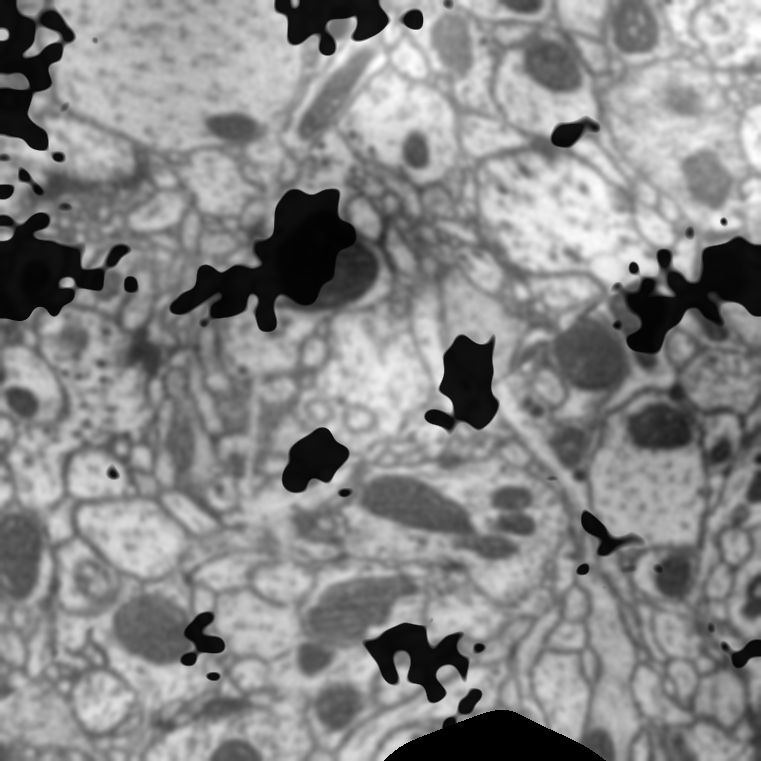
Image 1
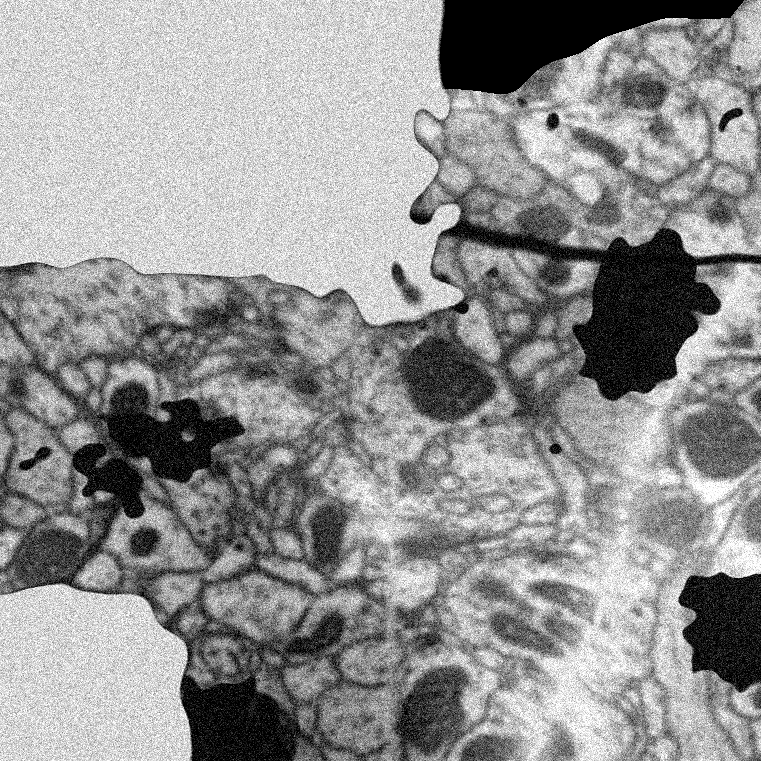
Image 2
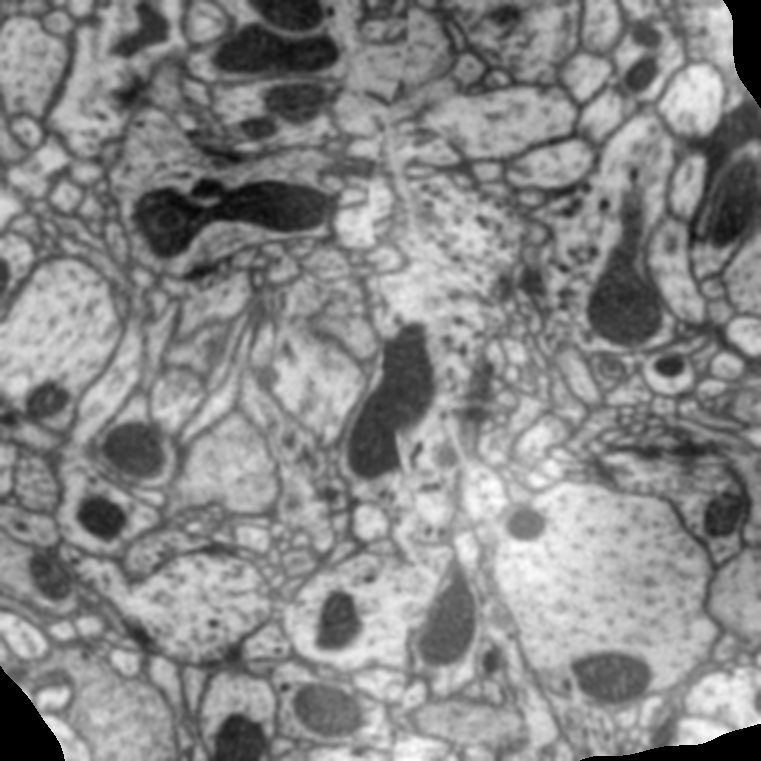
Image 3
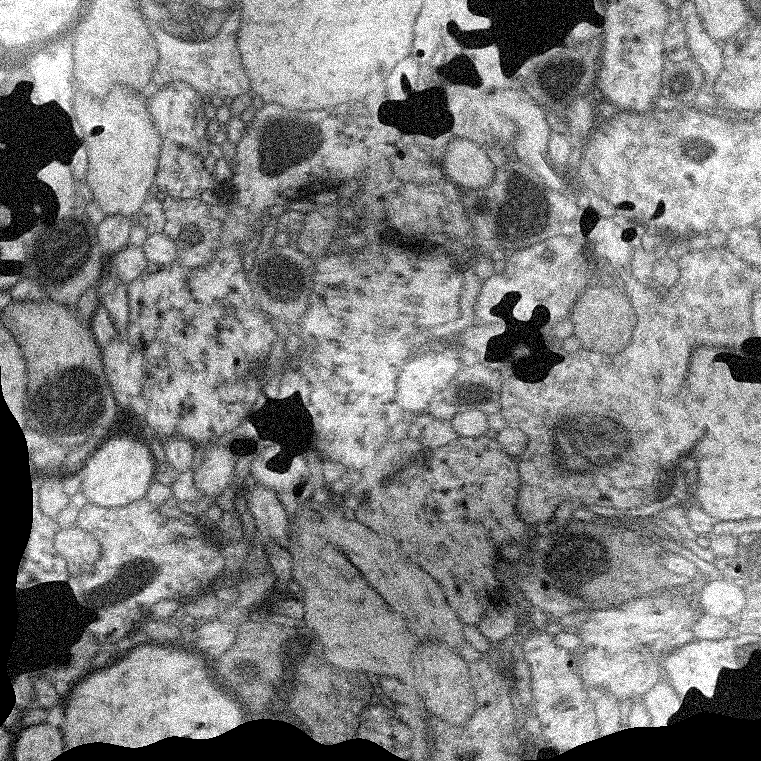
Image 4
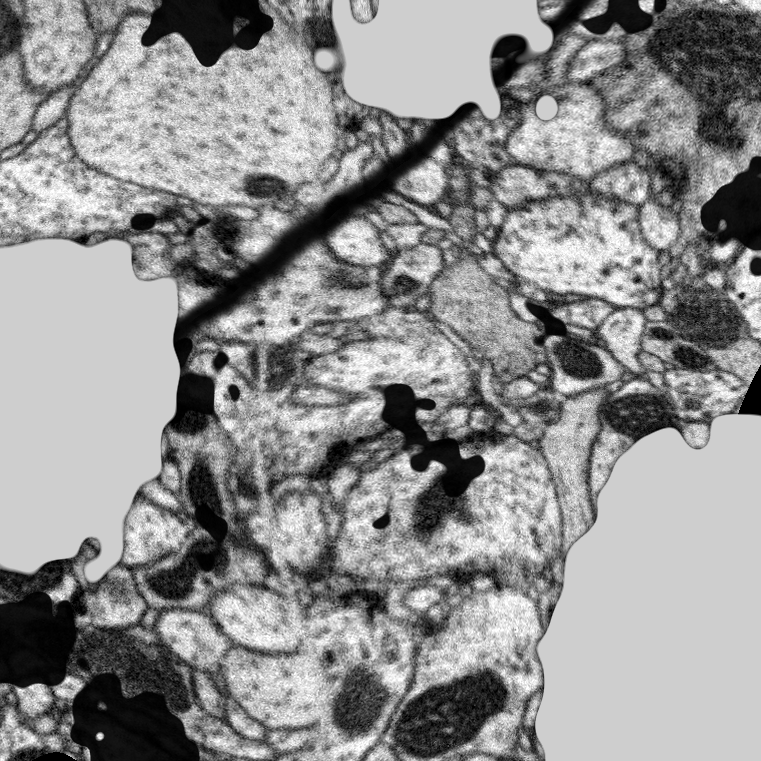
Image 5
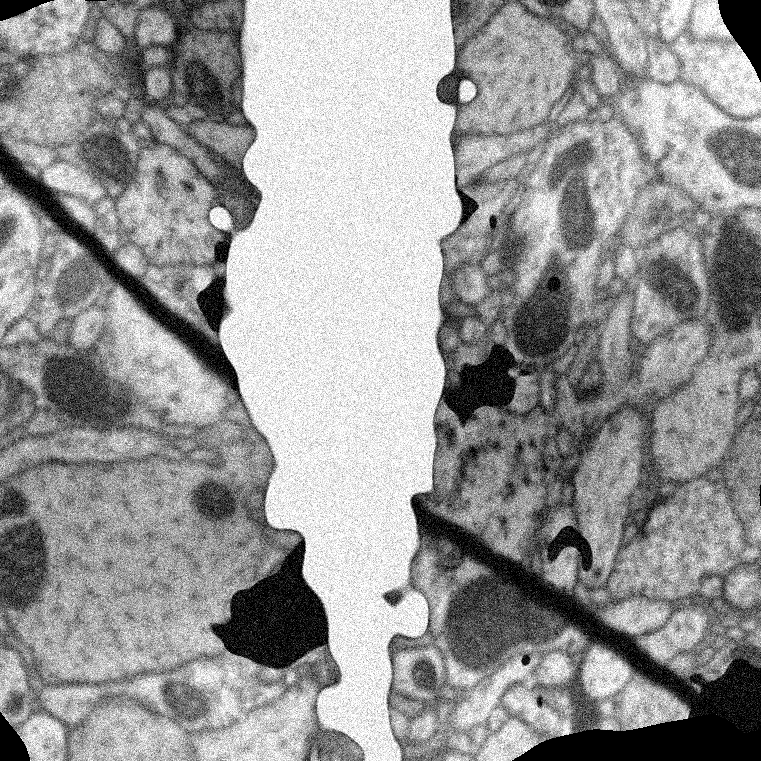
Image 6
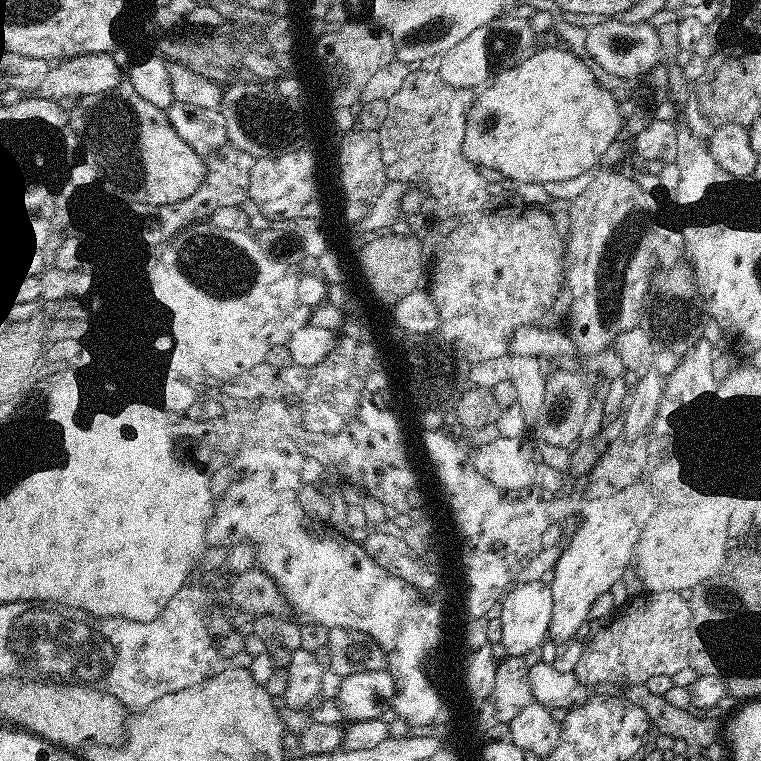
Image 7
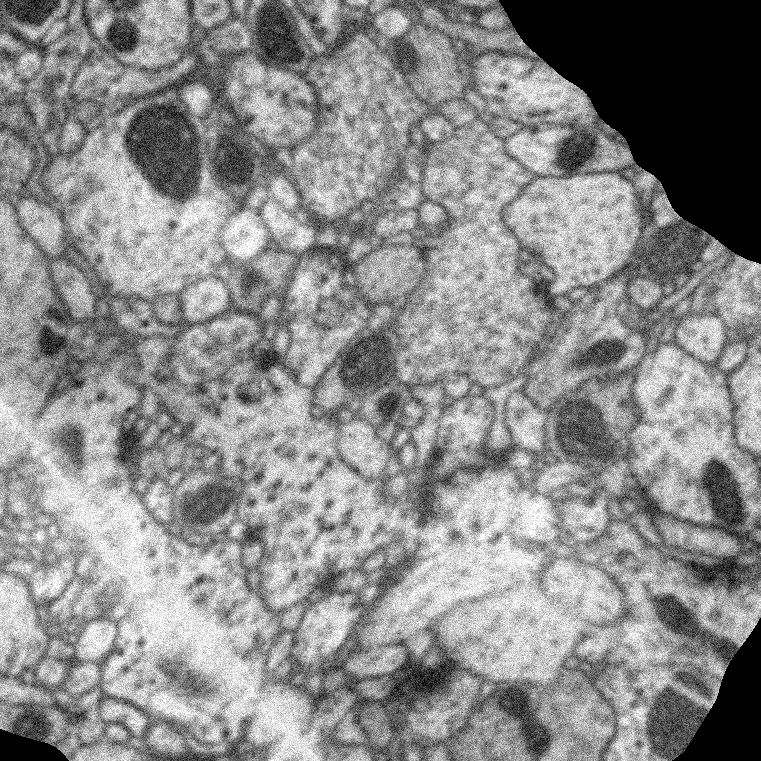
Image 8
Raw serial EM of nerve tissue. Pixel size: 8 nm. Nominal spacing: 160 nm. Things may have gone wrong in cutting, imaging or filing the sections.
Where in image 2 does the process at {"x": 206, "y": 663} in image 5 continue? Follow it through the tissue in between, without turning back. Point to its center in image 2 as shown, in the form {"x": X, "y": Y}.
{"x": 307, "y": 682}

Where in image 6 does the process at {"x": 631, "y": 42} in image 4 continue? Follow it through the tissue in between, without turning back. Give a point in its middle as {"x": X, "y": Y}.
{"x": 173, "y": 210}

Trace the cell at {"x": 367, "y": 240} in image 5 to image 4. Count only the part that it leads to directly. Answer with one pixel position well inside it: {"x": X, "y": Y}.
{"x": 466, "y": 165}

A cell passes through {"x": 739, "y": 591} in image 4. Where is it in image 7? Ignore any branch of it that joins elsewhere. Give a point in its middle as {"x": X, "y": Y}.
{"x": 731, "y": 146}

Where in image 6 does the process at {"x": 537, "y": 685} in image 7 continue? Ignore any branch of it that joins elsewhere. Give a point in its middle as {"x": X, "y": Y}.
{"x": 635, "y": 616}

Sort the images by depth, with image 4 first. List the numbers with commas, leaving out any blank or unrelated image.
4, 8, 7, 6, 3, 1, 2, 5

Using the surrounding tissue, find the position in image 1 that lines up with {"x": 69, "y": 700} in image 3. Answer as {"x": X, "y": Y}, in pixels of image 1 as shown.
{"x": 734, "y": 182}

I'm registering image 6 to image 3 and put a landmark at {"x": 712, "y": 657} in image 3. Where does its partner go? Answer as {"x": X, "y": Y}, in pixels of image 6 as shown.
{"x": 42, "y": 677}

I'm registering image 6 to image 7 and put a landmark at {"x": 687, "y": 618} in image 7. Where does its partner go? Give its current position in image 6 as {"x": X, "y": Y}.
{"x": 717, "y": 506}

